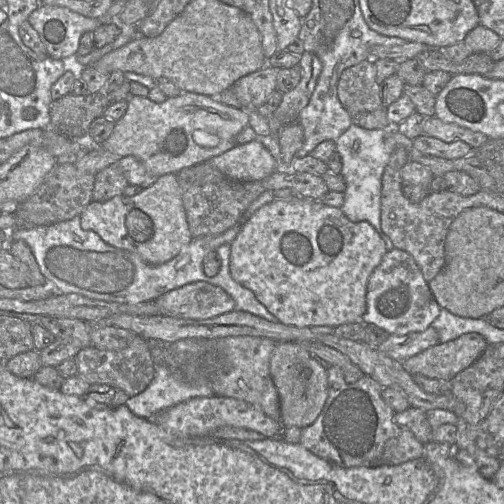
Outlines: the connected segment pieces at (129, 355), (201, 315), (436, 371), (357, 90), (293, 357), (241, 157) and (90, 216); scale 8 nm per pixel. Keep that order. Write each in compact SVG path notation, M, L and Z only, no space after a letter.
M135 335L132 342L122 350L100 350L89 346L81 349L76 355L77 376L90 385L106 384L124 391L134 397L150 385L155 376L155 365L151 353L151 342Z
M194 282L155 299L161 316L207 320L235 310L234 300L220 287Z
M478 333L438 343L401 362L403 369L413 375L451 381L459 372L472 365L489 347Z
M367 59L343 70L337 84L337 95L352 119L356 115L383 109L373 60Z
M294 342L277 343L270 357L270 375L280 401L284 427L305 428L318 418L328 397L328 371L304 347Z
M256 140L237 144L204 163L229 179L242 182L263 180L280 168L268 149Z
M164 174L134 196L124 194L105 202L91 201L80 214L81 229L94 231L107 244L133 253L149 265L163 264L191 241L176 174Z

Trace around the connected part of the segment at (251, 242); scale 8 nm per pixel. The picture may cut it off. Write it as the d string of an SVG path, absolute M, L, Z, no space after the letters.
M305 197L274 199L251 215L230 244L229 269L231 278L252 291L278 322L297 328L336 328L346 323L362 322L367 309L369 277L387 251L383 239L370 223L351 222L340 208Z

